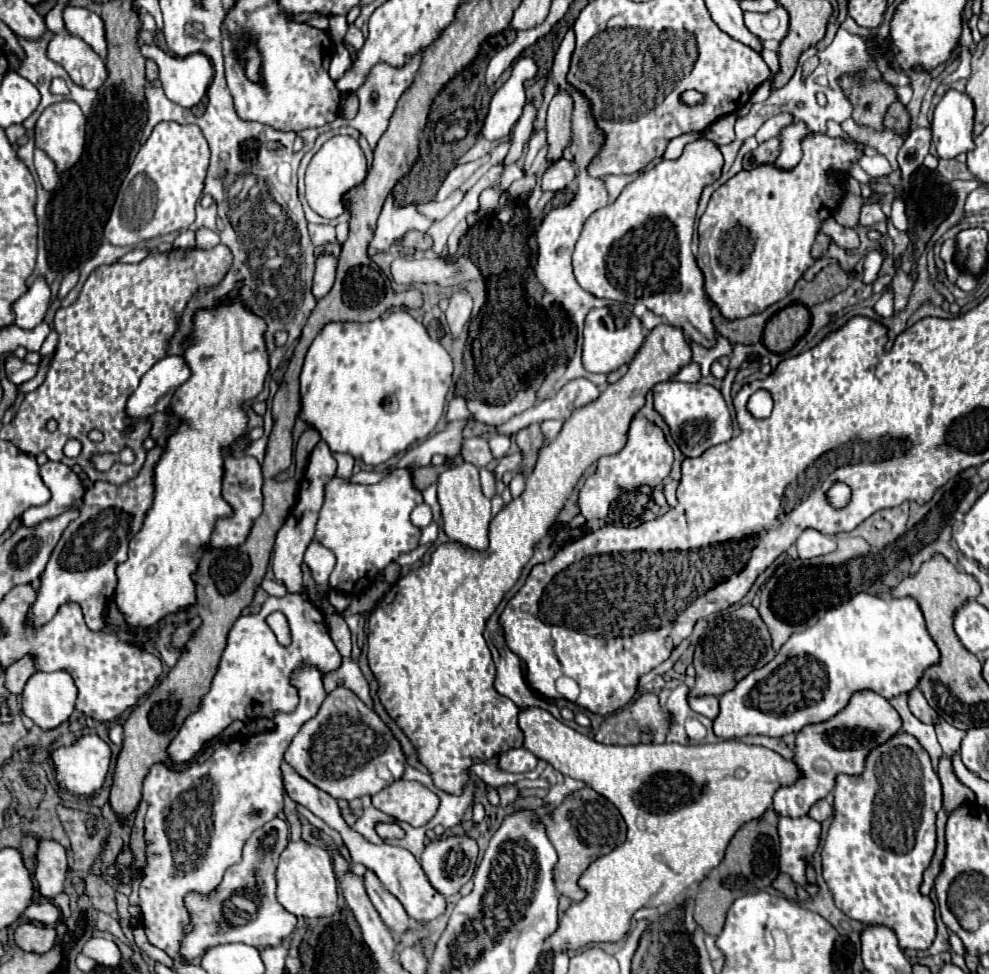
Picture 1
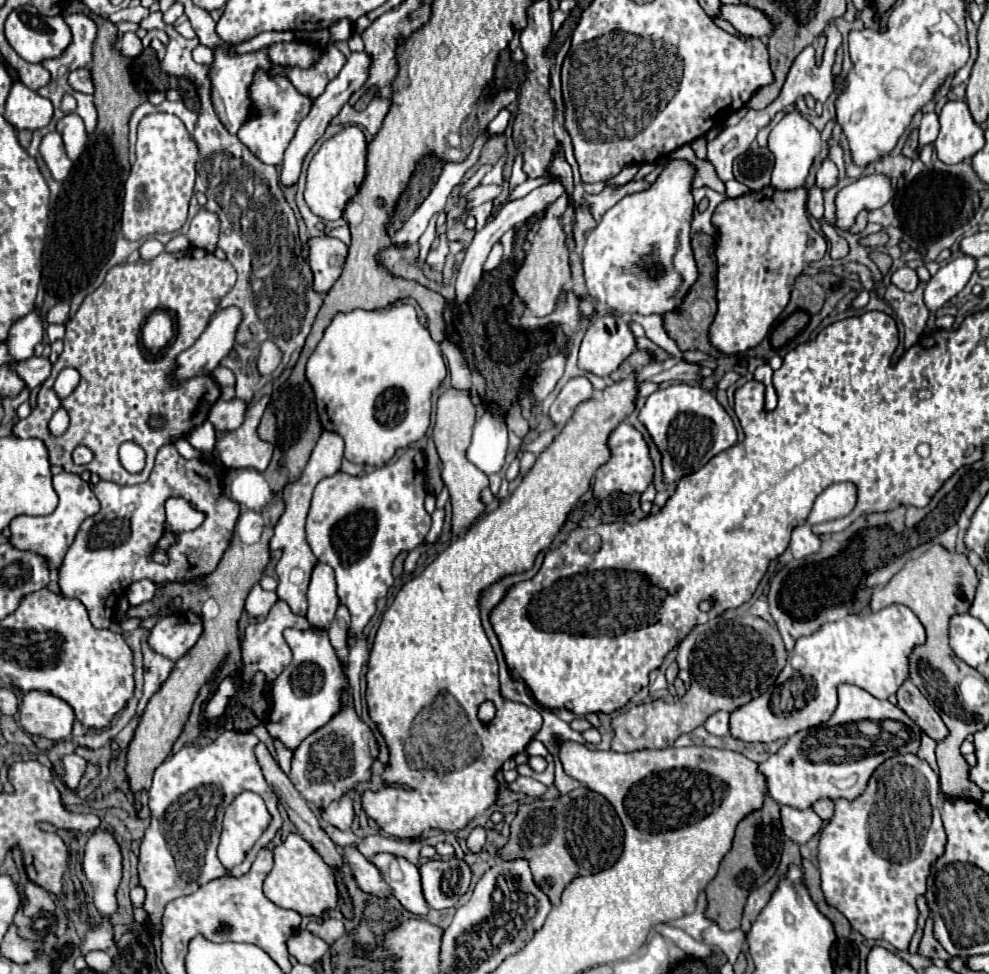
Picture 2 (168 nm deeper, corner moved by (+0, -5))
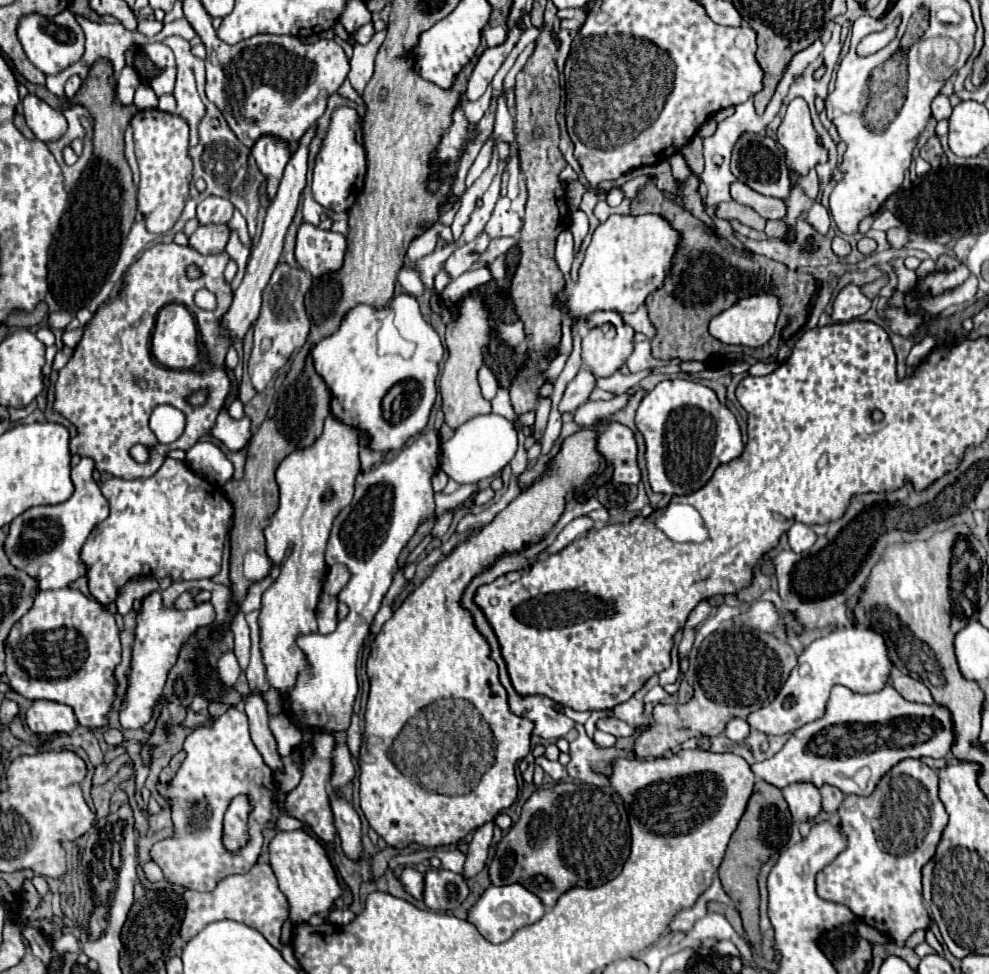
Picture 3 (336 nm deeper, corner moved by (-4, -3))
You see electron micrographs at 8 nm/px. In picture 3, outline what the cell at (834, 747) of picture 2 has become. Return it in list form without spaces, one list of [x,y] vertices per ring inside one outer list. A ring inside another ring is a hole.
[[[833,686],[825,714],[791,734],[773,758],[751,764],[751,770],[777,788],[793,782],[815,782],[817,788],[831,784],[843,794],[869,796],[897,762],[923,756],[945,758],[953,744],[951,712],[937,702],[907,702],[893,686],[873,694],[855,694],[845,686]]]

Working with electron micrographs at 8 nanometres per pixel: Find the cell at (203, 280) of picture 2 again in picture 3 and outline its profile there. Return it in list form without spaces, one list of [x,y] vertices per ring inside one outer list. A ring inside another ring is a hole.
[[[171,242],[155,244],[127,268],[127,288],[115,298],[109,298],[97,310],[97,314],[87,324],[87,330],[77,344],[73,358],[59,372],[55,408],[77,426],[77,438],[71,438],[73,454],[93,458],[99,472],[109,472],[117,478],[149,478],[161,468],[161,462],[169,450],[189,450],[213,428],[215,418],[231,392],[231,380],[223,370],[223,364],[225,354],[233,342],[229,340],[227,332],[221,332],[221,316],[225,316],[233,300],[233,290],[223,280],[227,262],[227,252],[217,256],[203,256],[191,246],[179,246]],[[189,264],[197,264],[203,270],[203,276],[189,280],[185,276]],[[201,288],[207,288],[217,296],[217,310],[207,312],[195,306],[193,294]],[[169,302],[183,304],[195,314],[201,338],[207,344],[207,358],[213,362],[211,372],[196,372],[194,366],[189,370],[167,368],[159,360],[153,360],[151,334],[155,328],[155,318],[157,312]],[[199,388],[211,388],[211,394],[205,406],[193,408],[185,402],[185,396]],[[161,404],[177,406],[177,410],[181,410],[187,418],[183,436],[171,444],[159,444],[157,436],[149,428],[149,416],[153,408]],[[135,444],[149,448],[149,462],[139,464],[129,456],[129,450]]]

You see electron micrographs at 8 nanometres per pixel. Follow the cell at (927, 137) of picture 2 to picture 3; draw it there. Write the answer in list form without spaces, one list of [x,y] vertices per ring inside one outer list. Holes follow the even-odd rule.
[[[937,94],[933,104],[931,104],[931,110],[933,110],[933,118],[935,120],[943,120],[943,118],[949,118],[951,116],[951,102],[945,94]]]

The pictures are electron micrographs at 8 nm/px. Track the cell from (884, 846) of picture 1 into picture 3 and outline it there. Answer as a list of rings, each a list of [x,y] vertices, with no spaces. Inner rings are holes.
[[[901,760],[881,778],[871,796],[847,796],[839,818],[849,846],[817,874],[817,894],[845,904],[865,924],[903,946],[911,932],[929,926],[921,896],[921,868],[933,858],[947,824],[947,812],[937,796],[937,772],[921,760]]]

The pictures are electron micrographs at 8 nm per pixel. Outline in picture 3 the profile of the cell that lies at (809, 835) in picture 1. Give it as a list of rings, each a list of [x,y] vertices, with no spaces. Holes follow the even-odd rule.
[[[789,784],[789,788],[783,790],[783,796],[795,822],[813,820],[821,812],[821,794],[815,784]]]

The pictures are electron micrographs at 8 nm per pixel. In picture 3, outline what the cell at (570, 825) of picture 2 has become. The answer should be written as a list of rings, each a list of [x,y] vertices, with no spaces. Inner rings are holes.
[[[559,782],[555,786],[555,790],[535,790],[531,794],[531,798],[523,804],[523,810],[521,810],[521,818],[517,820],[517,824],[511,826],[511,830],[507,832],[507,836],[501,838],[499,846],[497,846],[497,856],[493,858],[491,866],[489,866],[489,878],[491,878],[491,884],[523,884],[527,890],[531,890],[535,896],[539,896],[539,900],[545,904],[545,908],[553,908],[553,904],[557,902],[557,898],[567,892],[569,888],[597,888],[609,880],[613,880],[623,864],[627,862],[629,858],[629,850],[631,850],[631,832],[629,832],[629,820],[627,820],[627,812],[625,812],[625,806],[623,806],[623,800],[621,796],[611,790],[611,788],[597,788],[597,786],[591,786],[591,784],[583,784],[583,782]]]

